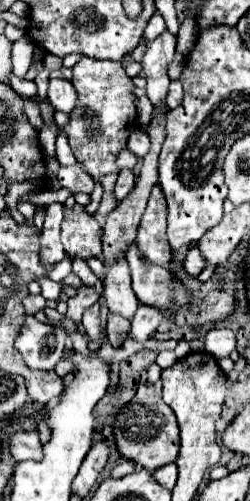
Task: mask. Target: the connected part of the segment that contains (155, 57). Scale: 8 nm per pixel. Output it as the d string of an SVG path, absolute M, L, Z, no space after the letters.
M169 30L159 34L153 42L147 42L147 52L143 58L143 76L147 78L147 98L151 100L157 112L167 110L167 92L169 92L169 76L167 68L175 56L177 36Z

